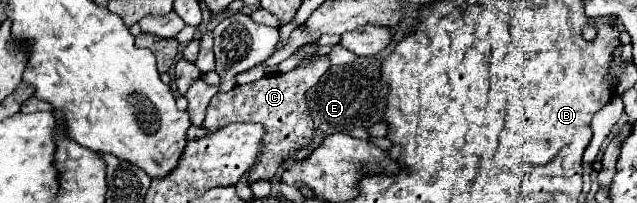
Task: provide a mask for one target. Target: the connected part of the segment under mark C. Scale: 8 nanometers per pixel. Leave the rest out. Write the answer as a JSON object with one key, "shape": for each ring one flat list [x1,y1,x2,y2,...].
{"shape":[[328,57,318,59,316,63,304,67,304,69,292,69,288,73,274,73,266,75,254,83,248,85,236,85,228,93,216,93,206,109,206,117,202,123,202,129,206,135,216,133,218,129,230,125,230,123,258,123,264,127,260,157,256,159,256,165,250,167,250,183,258,179,270,181,280,163,296,153,304,143,308,143,314,135,314,125,308,113,308,107,304,103,306,91,318,83,318,79,324,75,324,71,330,67]]}

